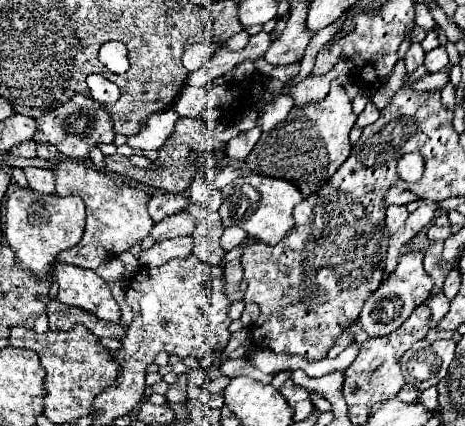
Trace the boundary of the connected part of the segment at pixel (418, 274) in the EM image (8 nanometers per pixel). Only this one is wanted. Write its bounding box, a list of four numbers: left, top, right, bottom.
[359,251,433,337]

